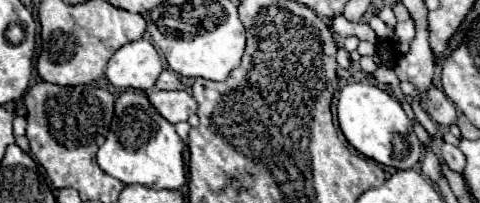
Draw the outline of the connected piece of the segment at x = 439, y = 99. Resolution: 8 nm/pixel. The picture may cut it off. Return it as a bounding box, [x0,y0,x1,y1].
[427,88,457,126]

